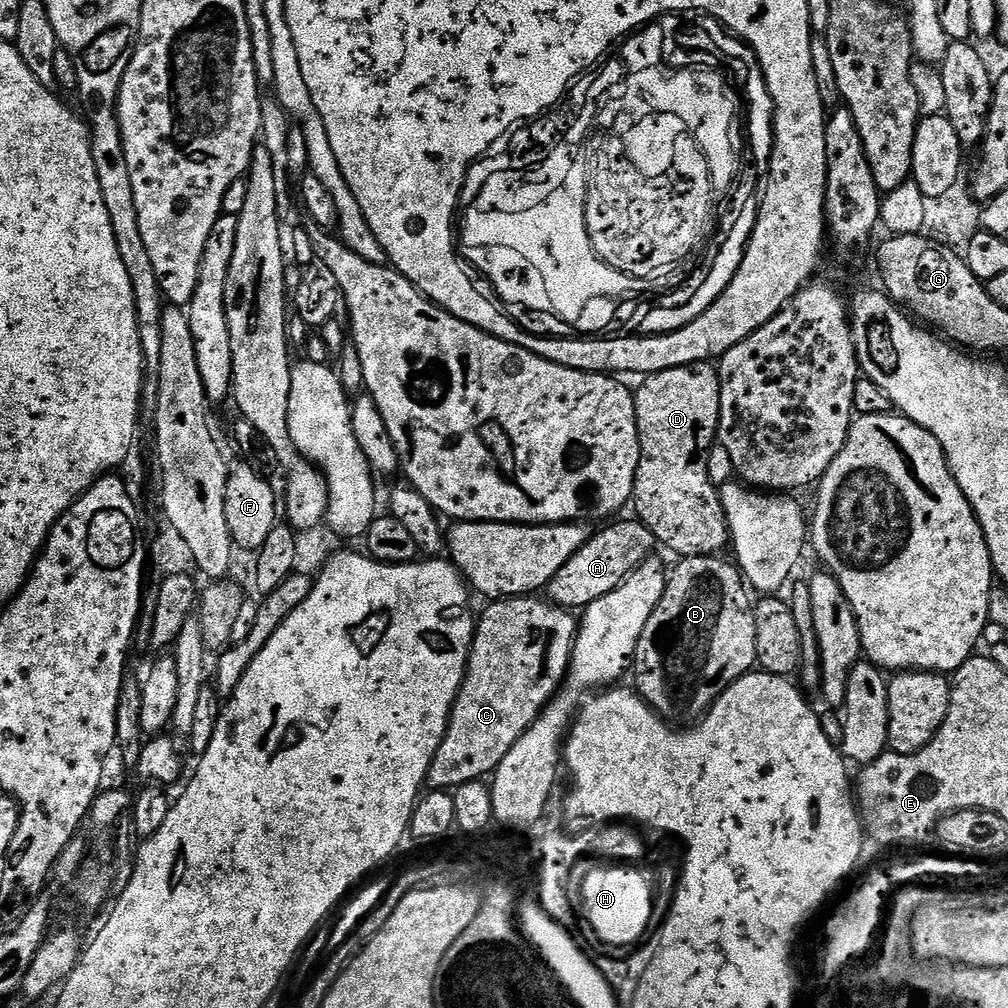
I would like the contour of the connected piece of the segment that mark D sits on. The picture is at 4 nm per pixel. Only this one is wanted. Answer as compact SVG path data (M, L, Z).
M688 365L649 373L635 395L637 412L644 416L637 422L641 432L643 468L635 472L638 496L643 505L635 513L637 519L651 530L653 539L670 546L678 556L717 555L730 542L727 516L721 504L719 489L710 478L709 450L715 447L717 439L720 390L712 372L704 372L701 376L696 376L696 372L695 365Z

